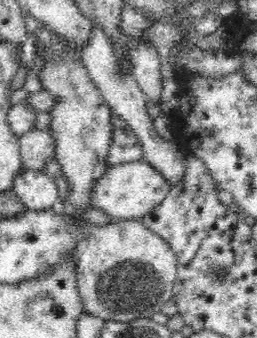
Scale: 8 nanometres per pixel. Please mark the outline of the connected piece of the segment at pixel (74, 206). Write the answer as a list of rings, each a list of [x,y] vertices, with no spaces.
[[[44,22],[34,34],[38,37],[37,51],[41,49],[47,59],[45,68],[39,74],[41,88],[49,91],[57,99],[57,104],[49,113],[52,116],[50,128],[54,131],[56,139],[55,158],[61,165],[63,177],[69,182],[71,189],[70,195],[64,200],[64,213],[69,217],[69,221],[90,226],[83,214],[89,210],[93,211],[91,194],[94,184],[109,170],[107,154],[114,128],[111,123],[113,112],[89,78],[79,53],[70,50],[68,44],[64,44],[63,37],[50,30]]]

